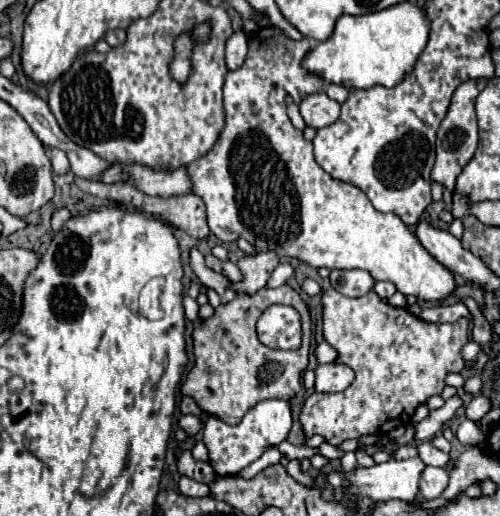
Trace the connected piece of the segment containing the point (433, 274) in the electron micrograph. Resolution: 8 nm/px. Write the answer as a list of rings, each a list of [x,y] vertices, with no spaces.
[[[266,26],[260,34],[250,38],[244,66],[226,74],[222,86],[226,114],[224,130],[212,150],[188,166],[190,178],[194,178],[192,192],[206,204],[212,234],[222,242],[234,242],[242,236],[256,252],[272,250],[282,258],[298,258],[314,268],[360,268],[370,272],[374,280],[392,282],[404,296],[416,296],[424,302],[448,298],[458,286],[454,274],[426,252],[396,214],[378,212],[362,190],[326,174],[314,160],[312,142],[292,126],[286,114],[284,96],[290,94],[294,100],[302,100],[308,94],[320,92],[324,86],[322,78],[306,74],[300,66],[302,54],[310,48],[310,38],[292,40],[280,28]]]

